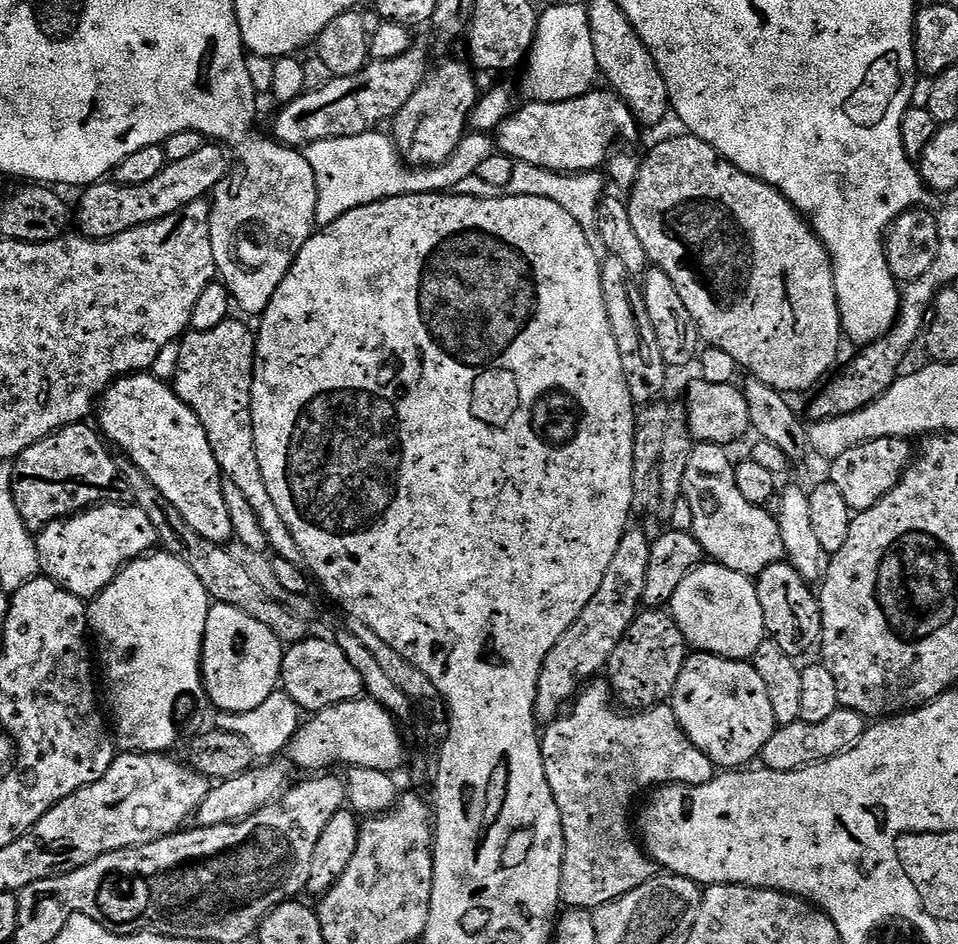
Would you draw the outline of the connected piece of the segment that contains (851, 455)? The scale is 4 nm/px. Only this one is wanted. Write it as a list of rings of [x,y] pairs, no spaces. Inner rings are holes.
[[[902,436],[874,438],[874,442],[862,442],[862,446],[854,446],[837,460],[831,461],[830,483],[838,486],[842,498],[846,498],[846,506],[850,506],[853,513],[870,510],[878,502],[882,502],[882,498],[886,498],[886,494],[890,494],[894,486],[898,486],[898,482],[908,471],[914,459],[912,444],[911,439]]]

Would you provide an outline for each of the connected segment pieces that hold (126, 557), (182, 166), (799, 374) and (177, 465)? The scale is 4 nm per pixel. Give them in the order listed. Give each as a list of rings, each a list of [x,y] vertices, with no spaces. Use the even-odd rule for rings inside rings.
[[[105,502],[63,520],[50,522],[35,537],[40,572],[80,600],[91,602],[120,573],[125,564],[139,560],[157,547],[154,522],[139,503]]]
[[[206,142],[200,150],[182,161],[165,164],[162,174],[150,178],[150,182],[142,182],[138,186],[115,182],[89,184],[83,189],[80,209],[77,212],[75,209],[75,223],[76,220],[80,223],[79,231],[89,240],[108,240],[131,228],[166,218],[166,214],[174,214],[182,206],[190,206],[190,202],[203,200],[215,193],[218,182],[222,182],[230,172],[227,154],[219,143]]]
[[[683,135],[654,145],[649,150],[648,157],[641,159],[637,181],[634,182],[626,200],[634,233],[645,247],[649,261],[666,274],[670,274],[670,282],[678,286],[678,294],[682,294],[682,302],[686,302],[686,310],[690,310],[705,345],[726,350],[726,354],[730,354],[730,358],[734,358],[734,362],[738,362],[745,373],[749,372],[749,377],[762,381],[766,386],[785,394],[804,392],[807,388],[814,387],[832,367],[837,367],[836,355],[840,352],[840,336],[842,340],[834,270],[826,246],[816,236],[811,223],[800,215],[800,211],[778,189],[738,170],[726,157],[719,156],[707,142],[699,140],[697,136]]]
[[[129,374],[109,384],[98,401],[99,431],[113,445],[121,444],[128,451],[137,468],[149,479],[147,481],[151,487],[157,488],[175,506],[178,514],[182,514],[182,518],[186,518],[186,522],[190,522],[190,526],[198,530],[202,538],[215,544],[227,545],[228,539],[233,539],[233,528],[230,510],[227,509],[226,498],[223,497],[224,480],[214,458],[214,450],[210,450],[210,438],[198,414],[194,414],[190,405],[177,394],[175,387],[171,383],[163,384],[158,377],[152,375]]]

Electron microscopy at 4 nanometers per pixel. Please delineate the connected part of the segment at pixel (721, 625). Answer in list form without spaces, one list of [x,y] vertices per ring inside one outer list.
[[[715,562],[701,563],[682,578],[672,595],[670,611],[686,642],[696,652],[709,652],[727,660],[748,660],[766,639],[755,583],[747,575]]]

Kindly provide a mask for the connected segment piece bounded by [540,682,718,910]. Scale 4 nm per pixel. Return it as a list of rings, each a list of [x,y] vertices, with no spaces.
[[[589,683],[580,689],[567,711],[543,729],[540,741],[546,766],[546,782],[550,782],[550,790],[554,794],[554,802],[558,802],[562,818],[564,861],[560,899],[568,908],[585,910],[595,910],[606,902],[614,902],[614,898],[630,894],[630,890],[658,875],[656,861],[638,843],[633,821],[632,824],[628,821],[628,811],[636,796],[657,786],[705,784],[718,774],[717,764],[702,750],[698,750],[694,742],[690,742],[674,710],[667,703],[643,710],[621,710],[614,703],[612,690],[607,683],[596,683]]]

